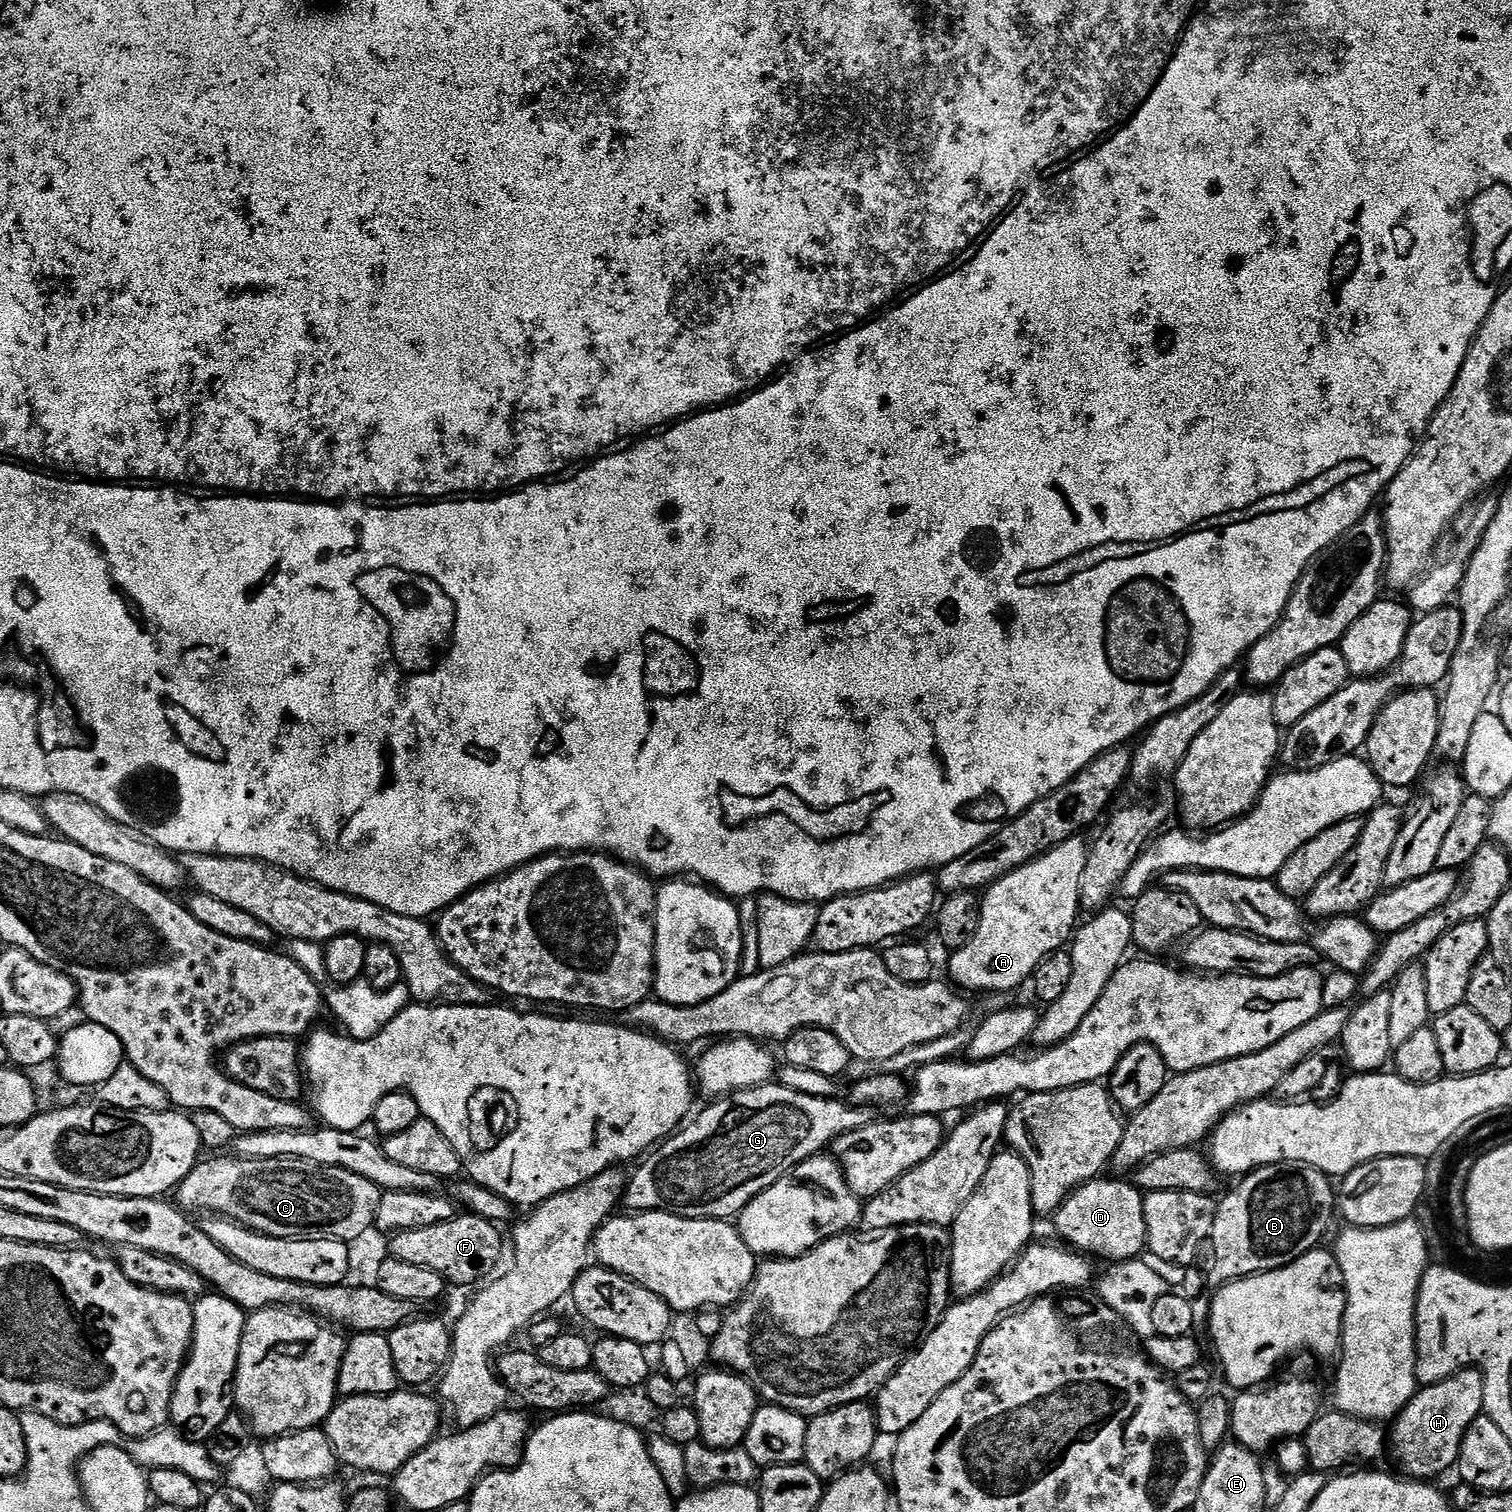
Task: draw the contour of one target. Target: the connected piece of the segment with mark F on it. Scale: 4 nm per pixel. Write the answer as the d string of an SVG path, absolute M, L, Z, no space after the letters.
M457 1214L450 1222L438 1222L434 1226L422 1226L395 1233L389 1239L392 1240L388 1244L392 1251L389 1253L402 1262L411 1262L413 1266L426 1266L434 1270L444 1277L449 1285L479 1285L497 1271L495 1268L500 1260L500 1232L496 1228L499 1227L493 1221L485 1220L483 1216Z

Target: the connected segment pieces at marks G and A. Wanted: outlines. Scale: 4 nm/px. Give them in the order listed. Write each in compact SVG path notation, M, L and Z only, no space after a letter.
M779 1082L733 1092L709 1104L712 1105L705 1112L697 1111L679 1131L669 1136L643 1161L645 1164L636 1173L631 1173L623 1198L626 1208L628 1204L629 1213L666 1211L673 1212L675 1216L689 1216L692 1220L739 1217L754 1197L774 1186L774 1182L787 1176L797 1164L823 1153L842 1134L858 1130L874 1120L867 1107L853 1106L848 1102L843 1104L840 1098L802 1094Z
M1073 838L1043 852L1021 868L1015 868L1002 879L995 880L982 896L978 934L974 934L966 946L947 957L948 972L953 980L951 983L961 989L973 988L976 992L1012 992L1019 984L1027 985L1037 966L1050 954L1061 951L1071 941L1078 927L1076 915L1082 912L1080 879L1082 870L1086 870L1088 850L1087 843Z

